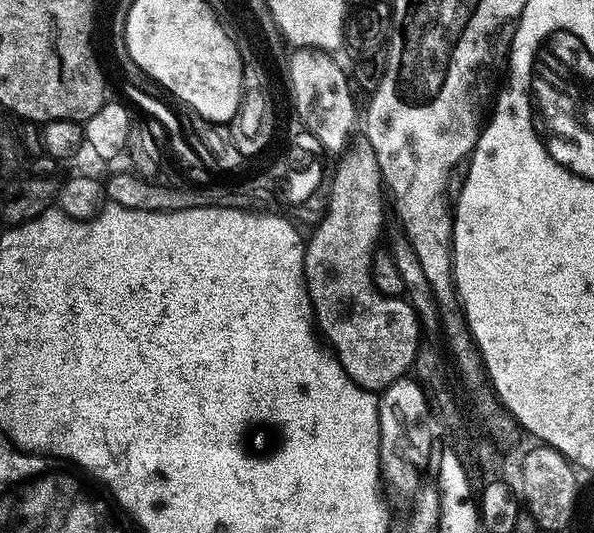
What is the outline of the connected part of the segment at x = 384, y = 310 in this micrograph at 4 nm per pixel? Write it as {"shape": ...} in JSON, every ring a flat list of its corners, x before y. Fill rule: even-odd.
{"shape":[[369,144,360,145,358,149,351,148,340,159,343,160,334,171,326,212,323,213,318,228,305,240,306,256,302,277,310,298,312,318,334,358,348,373,348,377,356,381,356,385,375,393,381,393,388,385,403,378,413,368,420,346,420,340,418,340,420,328,418,315,412,309,410,302,396,295,385,295,380,289,376,289,370,272,374,252,379,246,378,234,382,231,384,184,380,165,376,161,376,153]]}

